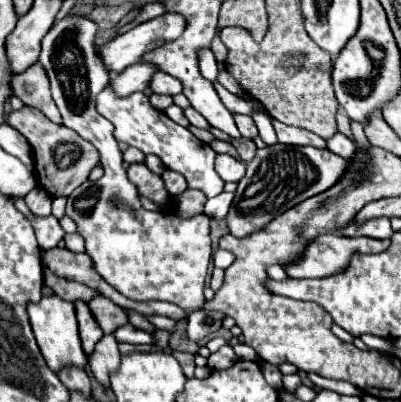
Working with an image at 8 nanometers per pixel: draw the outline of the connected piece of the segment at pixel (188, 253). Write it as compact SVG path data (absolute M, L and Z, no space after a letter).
M67 16L47 32L39 56L63 124L99 150L105 170L97 182L85 180L73 190L67 198L67 216L77 224L77 234L83 236L85 252L91 256L97 274L117 292L131 300L165 300L187 312L199 310L205 302L203 286L211 260L211 218L205 214L181 218L175 214L147 212L141 206L139 192L127 178L123 156L113 136L113 124L95 110L95 96L109 84L109 72L93 44L95 34L97 24L93 20Z

